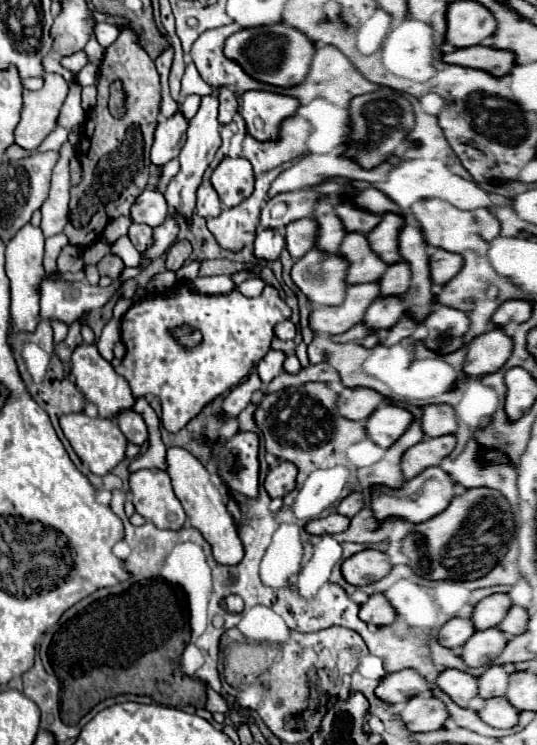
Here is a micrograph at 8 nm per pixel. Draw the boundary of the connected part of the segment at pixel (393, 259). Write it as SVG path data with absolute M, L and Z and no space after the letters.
M385 213L381 223L367 235L371 249L385 261L385 263L397 263L401 259L399 255L399 231L403 227L405 219L397 213Z

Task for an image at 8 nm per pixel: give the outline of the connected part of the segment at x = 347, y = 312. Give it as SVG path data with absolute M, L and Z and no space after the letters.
M379 281L349 285L345 301L335 307L315 307L315 311L309 317L309 325L315 333L325 335L345 333L363 319L367 307L377 297L379 297Z

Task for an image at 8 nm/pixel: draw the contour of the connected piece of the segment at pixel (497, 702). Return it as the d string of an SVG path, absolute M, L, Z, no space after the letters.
M491 697L487 705L479 711L479 717L497 729L511 729L519 721L519 711L505 697Z

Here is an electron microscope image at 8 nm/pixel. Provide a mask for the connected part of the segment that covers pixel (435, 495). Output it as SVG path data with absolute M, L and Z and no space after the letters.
M427 467L423 473L407 481L401 489L391 491L387 487L375 487L371 495L371 507L377 519L385 519L393 515L393 517L401 517L411 523L421 523L447 509L447 503L451 503L451 499L455 497L453 489L455 489L453 479L441 467Z

